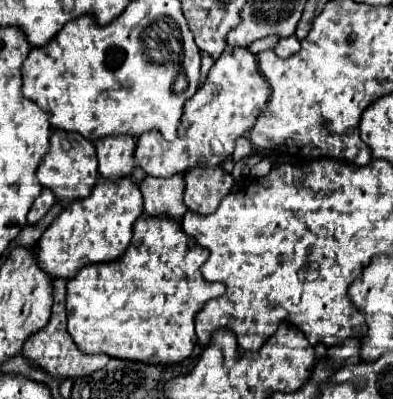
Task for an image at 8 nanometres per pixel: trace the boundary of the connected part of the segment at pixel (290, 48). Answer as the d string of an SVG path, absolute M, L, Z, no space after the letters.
M297 36L281 38L279 44L275 46L275 54L277 54L279 58L289 58L289 56L293 56L297 50L299 50L299 40L297 40Z

